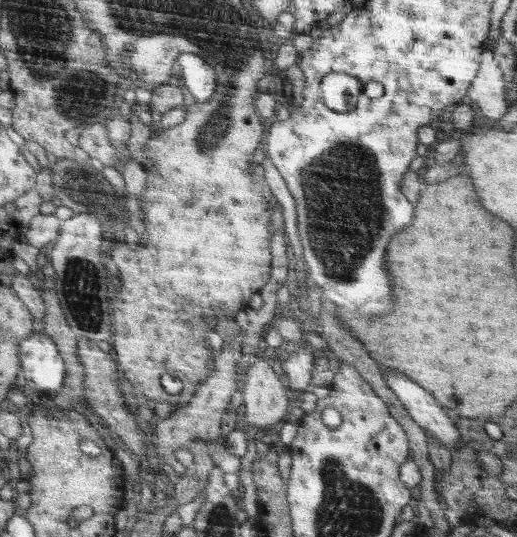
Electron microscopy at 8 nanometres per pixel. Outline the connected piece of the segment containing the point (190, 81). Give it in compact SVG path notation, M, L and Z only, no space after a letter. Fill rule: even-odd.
M193 53L180 54L178 62L185 88L197 102L209 101L217 89L217 74L214 67Z

